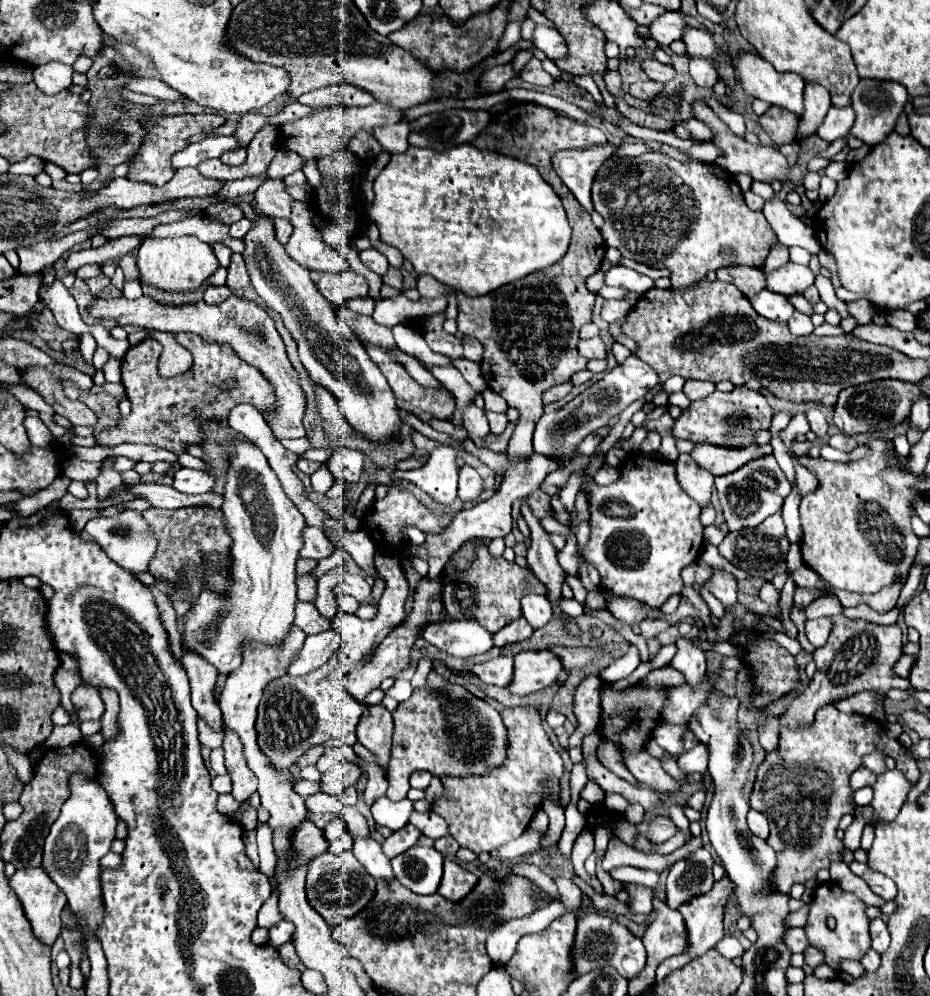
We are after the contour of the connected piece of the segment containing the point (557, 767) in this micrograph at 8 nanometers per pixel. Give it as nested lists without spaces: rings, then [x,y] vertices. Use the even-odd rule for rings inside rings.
[[[506,708],[502,712],[502,718],[508,728],[508,756],[504,764],[484,776],[444,778],[444,788],[458,802],[438,802],[432,808],[448,822],[450,836],[454,836],[460,846],[472,850],[474,854],[492,852],[504,846],[506,842],[520,838],[522,832],[528,828],[532,816],[540,810],[546,792],[550,792],[552,798],[558,798],[562,758],[548,740],[540,722],[540,714],[528,708]],[[544,776],[550,776],[548,790],[538,786]]]

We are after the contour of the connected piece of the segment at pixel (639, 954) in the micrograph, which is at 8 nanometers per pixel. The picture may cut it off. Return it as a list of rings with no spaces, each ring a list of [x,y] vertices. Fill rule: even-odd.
[[[588,912],[584,918],[578,920],[578,932],[574,942],[574,976],[582,976],[590,970],[602,968],[602,966],[614,966],[626,980],[632,980],[640,976],[640,972],[646,966],[646,952],[640,938],[630,934],[622,924],[618,924],[614,918],[600,916],[600,912]]]

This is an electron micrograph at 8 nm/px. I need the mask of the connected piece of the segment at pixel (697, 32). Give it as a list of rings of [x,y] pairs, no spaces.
[[[690,26],[682,40],[686,42],[688,48],[688,56],[696,58],[696,56],[708,56],[708,58],[716,58],[716,44],[714,38],[710,36],[710,32],[702,30],[702,28],[694,28]]]

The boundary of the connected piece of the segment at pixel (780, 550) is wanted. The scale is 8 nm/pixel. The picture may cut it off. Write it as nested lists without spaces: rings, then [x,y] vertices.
[[[780,512],[768,516],[768,520],[764,520],[756,528],[728,532],[724,542],[718,546],[720,554],[724,558],[728,558],[736,568],[742,568],[746,574],[756,576],[756,578],[764,578],[764,580],[772,580],[776,574],[788,572],[788,568],[786,568],[788,548],[790,548],[790,542],[786,538],[786,526],[784,526]]]

